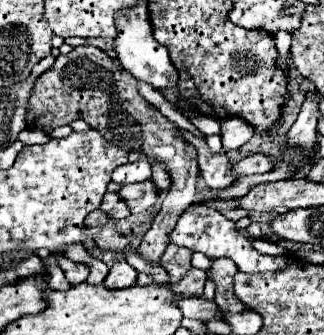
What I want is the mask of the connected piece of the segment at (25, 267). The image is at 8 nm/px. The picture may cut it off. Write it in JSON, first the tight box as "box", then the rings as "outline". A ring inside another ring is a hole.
{"box":[18,254,44,276],"outline":[[[32,254],[30,258],[26,258],[24,262],[22,262],[22,266],[18,268],[18,276],[32,276],[32,274],[40,274],[44,270],[44,264],[42,264],[42,260],[36,256],[36,254]]]}

